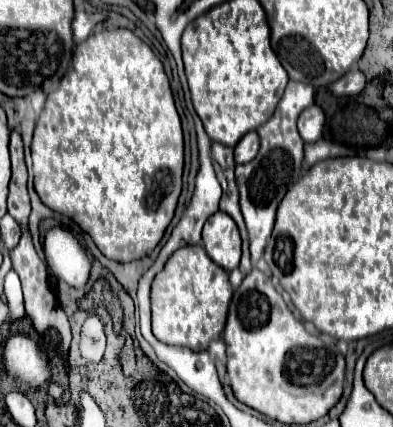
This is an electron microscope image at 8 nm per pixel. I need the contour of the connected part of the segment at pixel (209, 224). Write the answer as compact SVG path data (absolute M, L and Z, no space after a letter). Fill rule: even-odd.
M217 212L205 222L203 246L209 258L221 268L233 270L239 266L241 238L239 238L239 228L229 214Z

